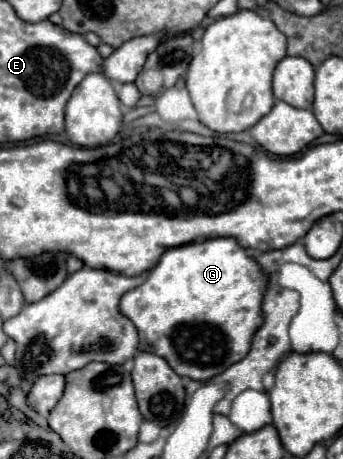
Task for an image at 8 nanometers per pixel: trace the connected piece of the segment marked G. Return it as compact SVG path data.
M214 238L214 240L204 240L204 242L196 242L196 244L184 244L184 246L176 246L172 250L166 250L164 252L164 258L160 258L160 262L150 270L146 272L146 280L126 292L120 300L120 310L124 316L128 316L134 326L138 328L140 332L140 352L148 350L148 352L154 352L154 354L160 354L170 366L172 370L176 370L176 374L180 376L188 376L192 380L200 380L200 382L208 382L212 380L214 376L222 374L228 366L240 362L240 358L244 358L244 354L248 354L250 350L250 344L252 344L252 338L254 338L254 332L264 324L264 316L262 316L262 300L264 300L264 292L268 288L268 274L262 270L262 266L250 256L250 252L238 244L236 238Z

